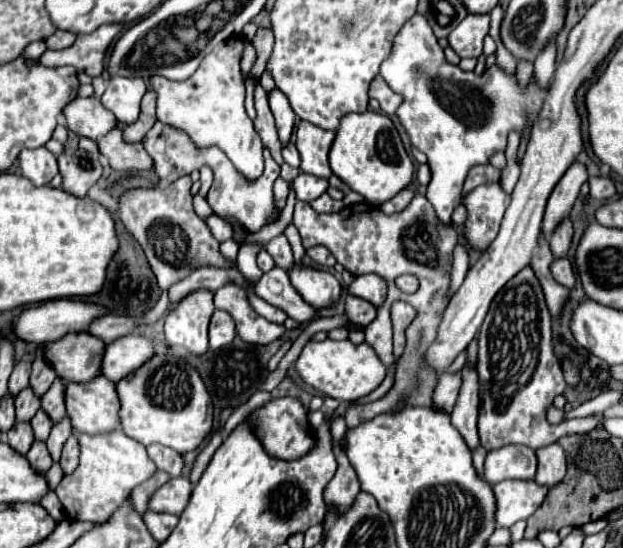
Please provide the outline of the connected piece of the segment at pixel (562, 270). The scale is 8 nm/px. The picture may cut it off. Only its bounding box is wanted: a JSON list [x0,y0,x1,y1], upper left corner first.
[552,258,576,288]

